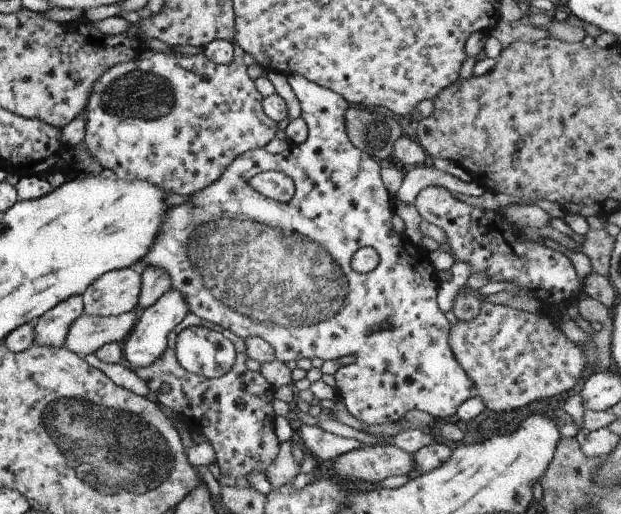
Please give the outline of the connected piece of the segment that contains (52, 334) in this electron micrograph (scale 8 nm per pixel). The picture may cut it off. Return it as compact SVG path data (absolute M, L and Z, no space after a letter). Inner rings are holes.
M74 295L54 309L46 311L34 323L34 344L40 347L64 348L64 341L70 325L84 314L84 305L81 295Z

